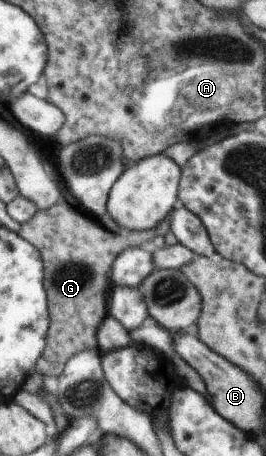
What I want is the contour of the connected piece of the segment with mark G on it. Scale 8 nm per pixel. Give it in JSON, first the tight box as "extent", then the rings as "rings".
{"extent":[18,200,170,377],"rings":[[[63,200],[56,201],[44,211],[38,211],[27,223],[21,224],[18,235],[25,238],[30,245],[35,246],[46,257],[46,289],[50,289],[50,309],[48,313],[48,334],[42,354],[42,361],[38,361],[37,372],[46,377],[58,377],[61,375],[69,357],[84,351],[94,350],[96,347],[96,327],[106,315],[106,301],[104,295],[108,291],[108,271],[111,271],[113,261],[117,255],[129,246],[138,246],[140,243],[152,239],[156,235],[164,236],[169,230],[170,217],[164,217],[154,229],[142,229],[142,231],[106,231],[98,227],[96,223],[84,219],[76,211],[72,211]]]}

